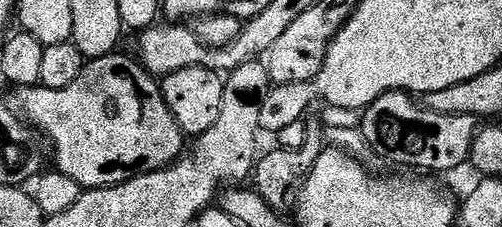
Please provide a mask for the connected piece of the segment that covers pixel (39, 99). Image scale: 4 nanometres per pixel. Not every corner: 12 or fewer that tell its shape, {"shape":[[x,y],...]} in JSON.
{"shape":[[122,51],[23,92],[57,172],[103,189],[183,156],[161,84]]}

